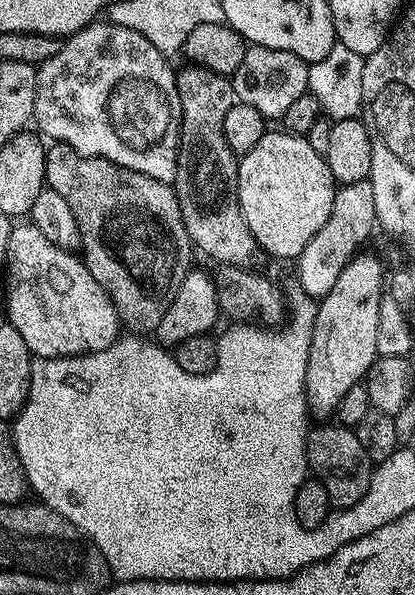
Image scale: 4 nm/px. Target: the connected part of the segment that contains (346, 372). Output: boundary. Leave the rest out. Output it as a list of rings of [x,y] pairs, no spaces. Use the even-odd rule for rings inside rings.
[[[358,253],[344,265],[340,277],[336,277],[336,285],[317,304],[318,312],[314,315],[314,328],[308,331],[310,336],[310,352],[308,353],[308,369],[306,370],[306,406],[315,420],[326,421],[338,410],[340,397],[352,389],[352,385],[363,382],[374,360],[379,358],[376,349],[376,329],[380,325],[380,313],[384,302],[384,273],[382,263],[374,255]]]

